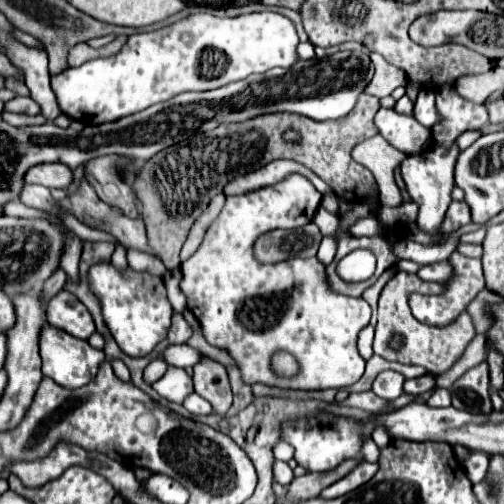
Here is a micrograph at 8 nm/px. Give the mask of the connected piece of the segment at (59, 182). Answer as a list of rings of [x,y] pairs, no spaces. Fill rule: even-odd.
[[[42,163],[42,165],[34,165],[32,169],[26,171],[24,183],[36,183],[36,185],[46,185],[50,189],[58,187],[58,189],[66,189],[72,183],[72,171],[62,165],[62,163]]]

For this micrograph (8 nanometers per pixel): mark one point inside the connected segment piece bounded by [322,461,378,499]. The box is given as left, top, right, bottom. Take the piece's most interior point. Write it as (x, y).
(363, 472)

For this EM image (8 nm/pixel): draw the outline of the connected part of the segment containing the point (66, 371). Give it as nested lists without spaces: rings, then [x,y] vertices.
[[[50,323],[42,325],[42,333],[40,333],[40,357],[42,357],[44,375],[50,377],[52,381],[56,381],[62,387],[68,387],[68,389],[78,389],[82,385],[88,385],[96,377],[98,365],[104,361],[104,353],[100,349],[90,347],[88,341],[70,337],[66,331],[56,329]]]

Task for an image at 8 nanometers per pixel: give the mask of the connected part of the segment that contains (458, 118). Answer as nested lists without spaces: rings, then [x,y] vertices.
[[[454,89],[440,91],[436,95],[436,109],[438,109],[438,115],[442,117],[442,121],[438,121],[438,125],[430,127],[432,147],[424,149],[424,153],[408,155],[402,163],[402,177],[406,183],[406,191],[408,191],[410,199],[418,205],[418,221],[416,223],[422,231],[426,231],[430,235],[438,235],[436,229],[440,227],[444,213],[452,201],[450,193],[454,189],[454,163],[460,153],[456,147],[456,139],[464,131],[480,129],[488,123],[486,107],[462,99]]]

